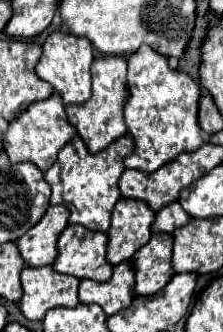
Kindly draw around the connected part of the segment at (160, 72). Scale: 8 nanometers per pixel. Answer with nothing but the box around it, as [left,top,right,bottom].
[124,44,204,172]

